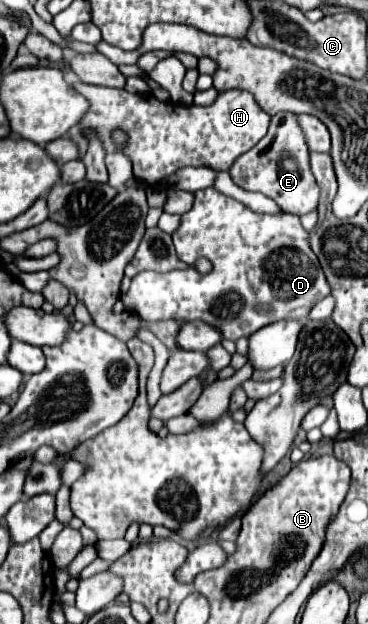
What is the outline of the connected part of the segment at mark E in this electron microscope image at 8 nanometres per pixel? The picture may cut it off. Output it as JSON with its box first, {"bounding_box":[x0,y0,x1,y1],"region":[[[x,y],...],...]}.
{"bounding_box":[229,113,319,217],"region":[[[293,113],[273,115],[267,135],[249,153],[241,155],[229,173],[239,187],[267,195],[289,215],[301,217],[319,205],[319,187],[309,169],[309,149]]]}

